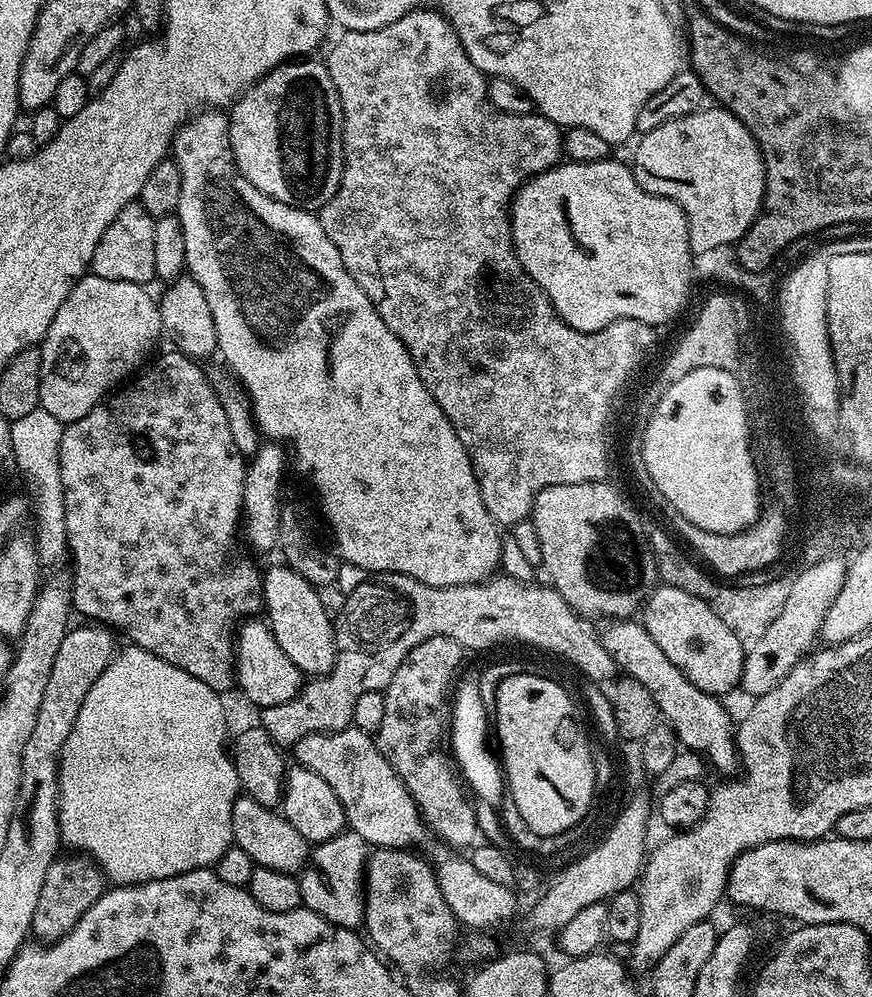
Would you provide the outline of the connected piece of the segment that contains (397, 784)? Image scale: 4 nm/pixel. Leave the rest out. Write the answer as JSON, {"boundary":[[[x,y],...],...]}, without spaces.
{"boundary":[[[355,726],[346,727],[341,732],[315,732],[299,740],[294,745],[295,752],[295,763],[299,767],[314,770],[314,774],[323,778],[330,790],[338,794],[345,825],[373,849],[416,850],[419,844],[427,842],[430,829],[424,822],[420,808],[410,790],[406,790],[394,766],[382,758],[375,739],[369,733]]]}

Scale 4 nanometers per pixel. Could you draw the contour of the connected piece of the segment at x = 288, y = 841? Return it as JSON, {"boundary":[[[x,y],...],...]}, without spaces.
{"boundary":[[[241,794],[232,804],[230,822],[233,845],[246,850],[256,867],[296,874],[307,864],[310,855],[308,840],[302,838],[302,834],[298,834],[298,830],[294,830],[294,826],[290,826],[290,822],[279,811],[262,806],[262,802],[254,802],[254,798]]]}

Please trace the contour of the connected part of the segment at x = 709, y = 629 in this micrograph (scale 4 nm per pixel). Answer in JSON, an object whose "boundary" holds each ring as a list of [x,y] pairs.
{"boundary":[[[664,584],[657,587],[643,605],[642,623],[650,638],[658,642],[662,654],[666,654],[698,690],[720,698],[723,692],[739,685],[746,644],[718,618],[709,601]]]}

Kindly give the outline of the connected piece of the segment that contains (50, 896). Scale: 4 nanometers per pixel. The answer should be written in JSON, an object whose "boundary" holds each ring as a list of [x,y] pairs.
{"boundary":[[[84,854],[68,855],[72,856],[61,855],[50,870],[46,870],[46,882],[42,882],[42,894],[38,894],[38,906],[32,919],[31,935],[37,941],[55,942],[62,939],[106,891],[106,877],[95,860]]]}

